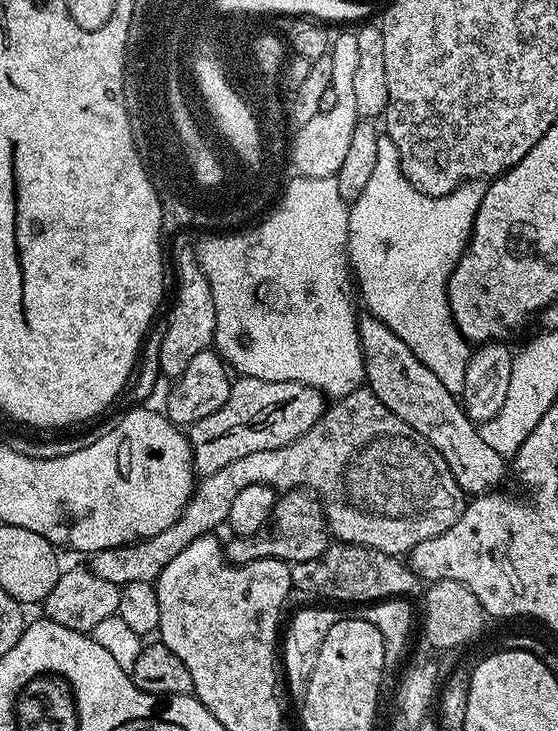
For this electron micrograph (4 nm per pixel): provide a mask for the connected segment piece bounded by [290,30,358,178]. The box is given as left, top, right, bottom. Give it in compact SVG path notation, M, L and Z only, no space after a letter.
M344 32L333 39L330 44L330 55L334 62L334 78L332 89L336 95L334 106L330 110L320 112L310 122L297 127L296 137L290 140L290 158L295 171L310 178L326 178L335 176L342 166L350 147L350 137L354 135L357 122L356 107L354 106L354 73L358 66L358 38L356 32Z

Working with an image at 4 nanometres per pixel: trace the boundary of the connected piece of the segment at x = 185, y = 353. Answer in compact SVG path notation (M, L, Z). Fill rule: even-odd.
M191 251L184 252L176 264L176 301L172 304L172 313L166 316L166 332L162 338L160 370L166 377L175 378L190 366L197 354L209 351L214 344L214 298L210 294L210 282L200 269L200 262Z

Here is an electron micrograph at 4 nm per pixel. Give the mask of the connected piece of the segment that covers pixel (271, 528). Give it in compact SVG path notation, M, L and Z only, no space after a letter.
M288 490L277 499L270 518L262 526L262 530L254 530L254 534L245 536L233 535L232 541L223 545L224 555L230 564L249 564L259 560L283 560L289 565L298 562L310 562L310 558L318 558L330 546L328 523L324 521L324 509L319 500L307 490Z

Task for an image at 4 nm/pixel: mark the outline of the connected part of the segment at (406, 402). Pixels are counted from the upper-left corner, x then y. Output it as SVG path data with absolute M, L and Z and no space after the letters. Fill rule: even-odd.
M364 314L358 320L360 345L364 351L364 379L366 387L406 426L413 428L429 446L438 450L450 466L450 474L469 497L483 496L501 487L504 480L505 457L498 454L482 438L479 427L464 413L464 405L457 393L442 384L438 375L415 356L413 350L380 319Z

